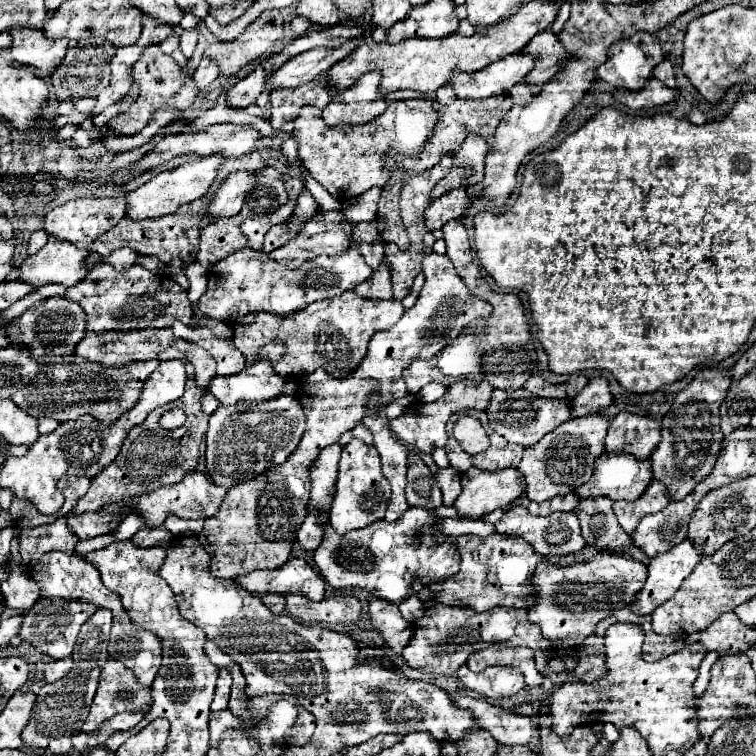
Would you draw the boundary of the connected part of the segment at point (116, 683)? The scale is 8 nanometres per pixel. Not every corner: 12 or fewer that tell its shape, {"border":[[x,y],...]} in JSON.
{"border":[[109,659],[81,731],[123,711],[147,715],[151,687]]}

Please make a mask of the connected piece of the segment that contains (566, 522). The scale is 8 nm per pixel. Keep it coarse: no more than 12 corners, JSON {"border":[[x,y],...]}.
{"border":[[509,507],[495,523],[523,537],[539,555],[571,555],[585,547],[575,513],[535,517]]}

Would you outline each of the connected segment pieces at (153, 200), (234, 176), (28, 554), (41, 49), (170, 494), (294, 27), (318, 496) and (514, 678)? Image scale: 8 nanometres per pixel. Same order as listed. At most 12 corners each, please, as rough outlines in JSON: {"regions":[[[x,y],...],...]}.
{"regions":[[[221,155],[163,171],[125,195],[133,221],[209,193]],[[231,173],[209,201],[209,219],[241,211],[255,175]],[[65,517],[23,529],[23,569],[47,551],[73,553],[77,537]],[[11,31],[11,55],[51,75],[69,41]],[[201,471],[181,483],[131,499],[149,529],[167,515],[207,519],[219,511],[227,487]],[[295,17],[291,21],[293,37],[305,35],[313,29],[307,19]],[[327,447],[311,467],[309,511],[329,509],[341,447]],[[463,665],[455,677],[467,689],[493,699],[525,686],[524,675],[507,666],[473,673]]]}

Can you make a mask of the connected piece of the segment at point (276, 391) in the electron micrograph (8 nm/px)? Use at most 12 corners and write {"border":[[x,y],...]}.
{"border":[[271,361],[231,377],[213,377],[221,405],[258,404],[283,393]]}

